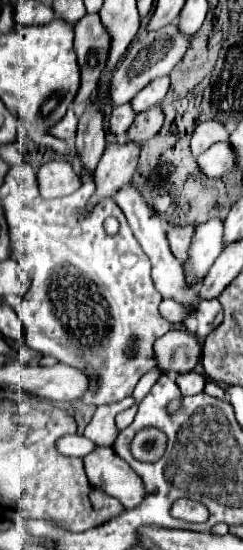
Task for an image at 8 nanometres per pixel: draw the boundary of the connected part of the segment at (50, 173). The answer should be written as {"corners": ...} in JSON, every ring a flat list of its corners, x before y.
{"corners":[[50,161,40,167,38,185,40,185,40,195,44,199,56,199,78,191,82,179,72,169,70,161]]}

